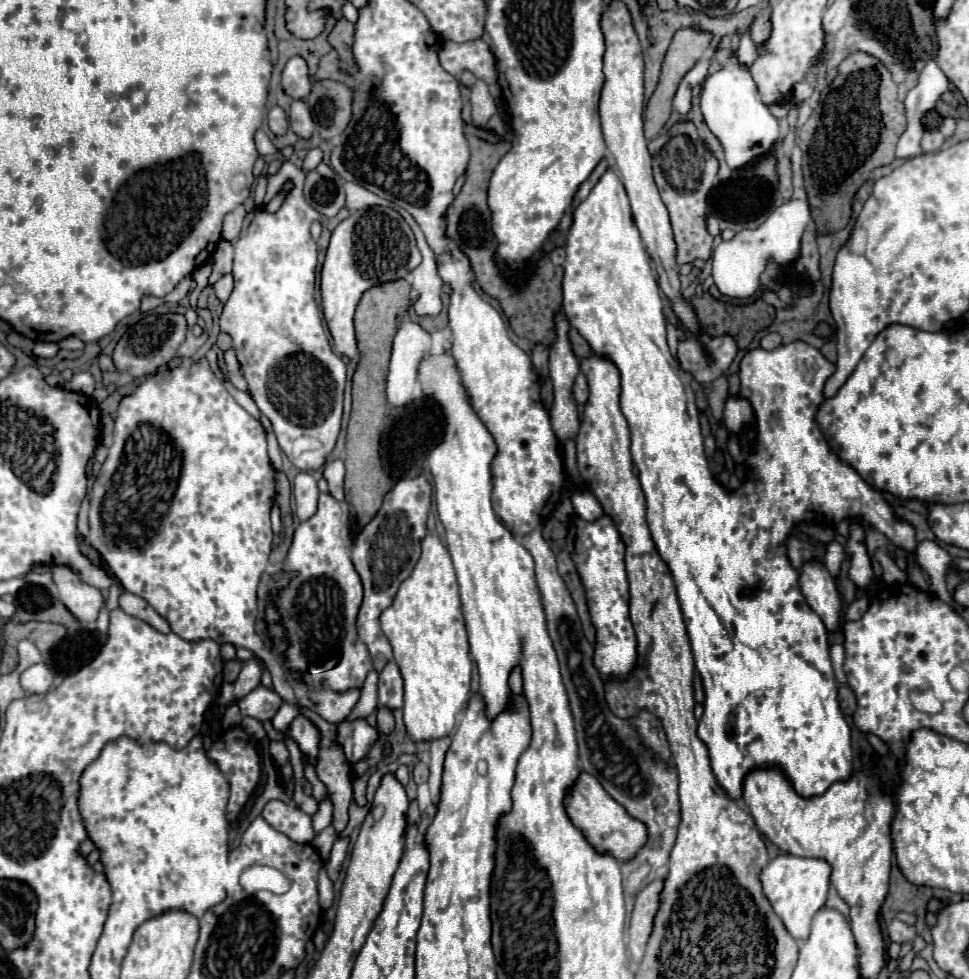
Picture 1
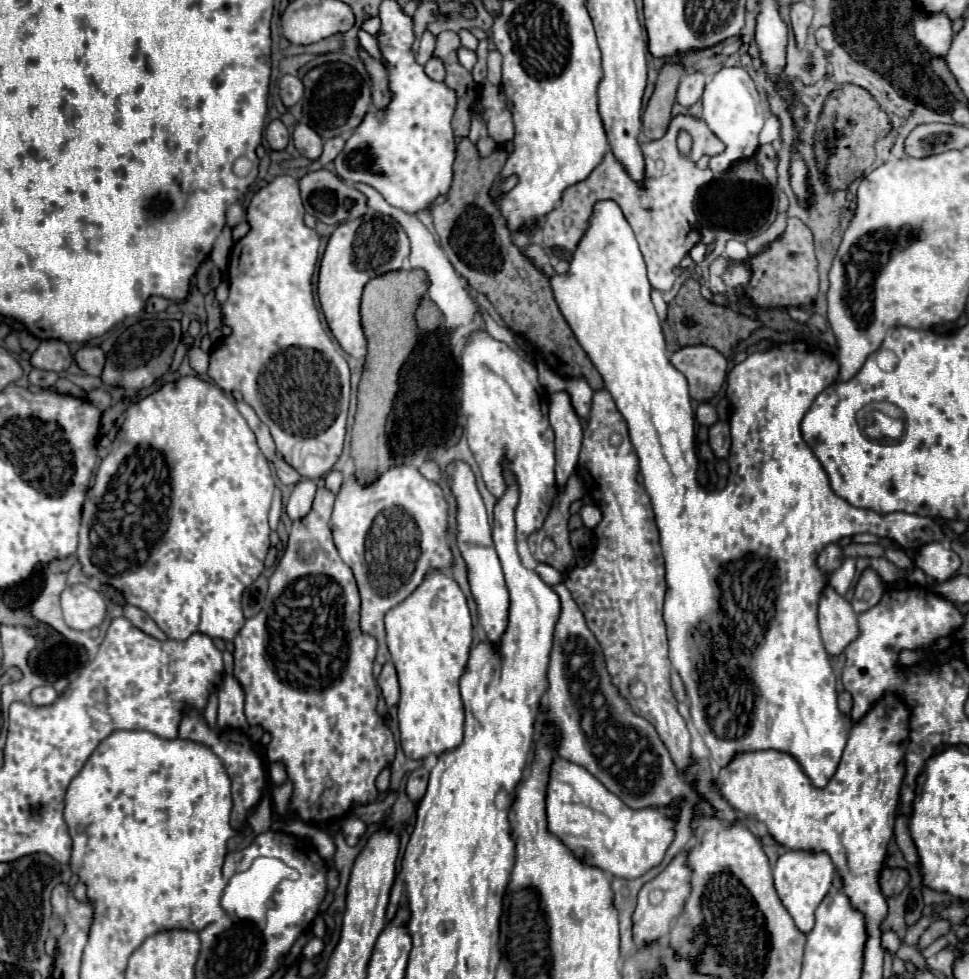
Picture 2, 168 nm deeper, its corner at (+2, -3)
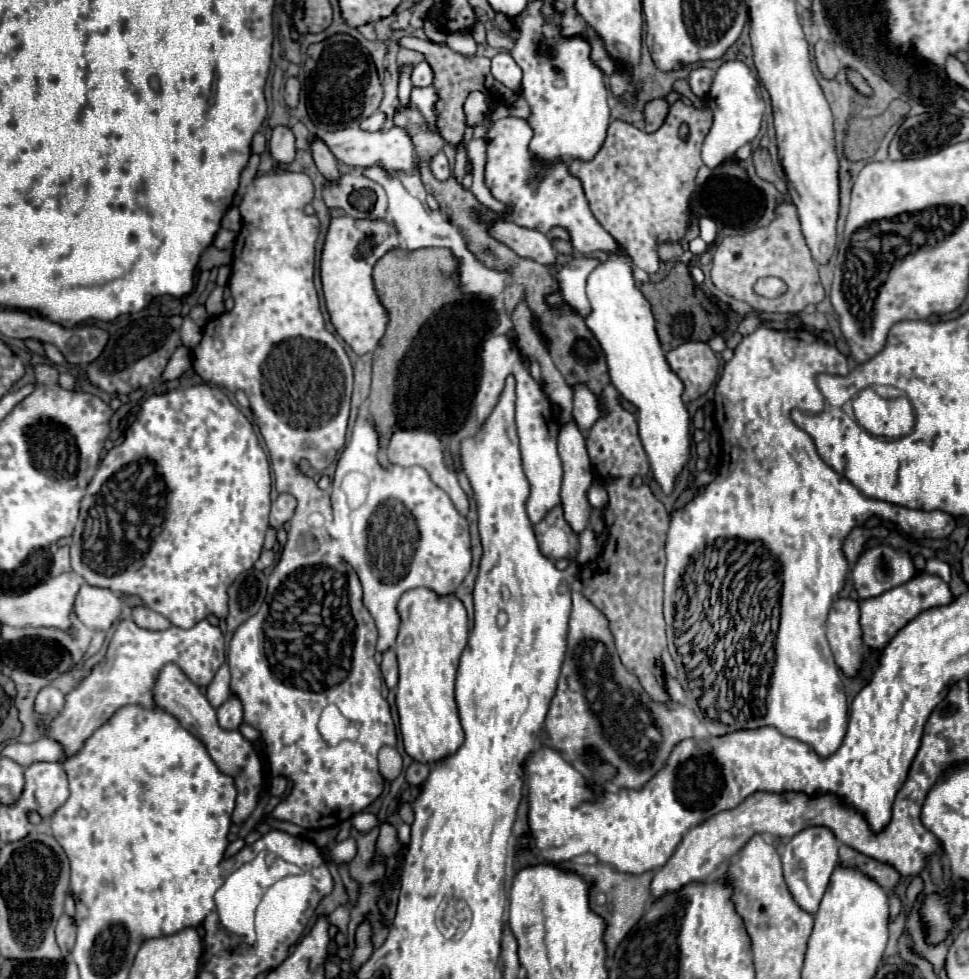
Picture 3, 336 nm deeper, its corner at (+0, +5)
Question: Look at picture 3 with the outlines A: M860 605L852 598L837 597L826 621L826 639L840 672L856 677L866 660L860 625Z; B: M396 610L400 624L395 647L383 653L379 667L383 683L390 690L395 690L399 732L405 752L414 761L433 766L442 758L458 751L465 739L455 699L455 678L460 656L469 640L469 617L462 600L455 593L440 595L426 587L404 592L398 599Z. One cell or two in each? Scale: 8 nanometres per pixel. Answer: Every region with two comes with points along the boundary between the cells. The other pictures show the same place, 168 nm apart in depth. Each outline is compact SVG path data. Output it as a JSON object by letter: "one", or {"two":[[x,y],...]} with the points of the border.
{"A":"one","B":{"two":[[393,648],[398,667],[398,678],[394,689]]}}

